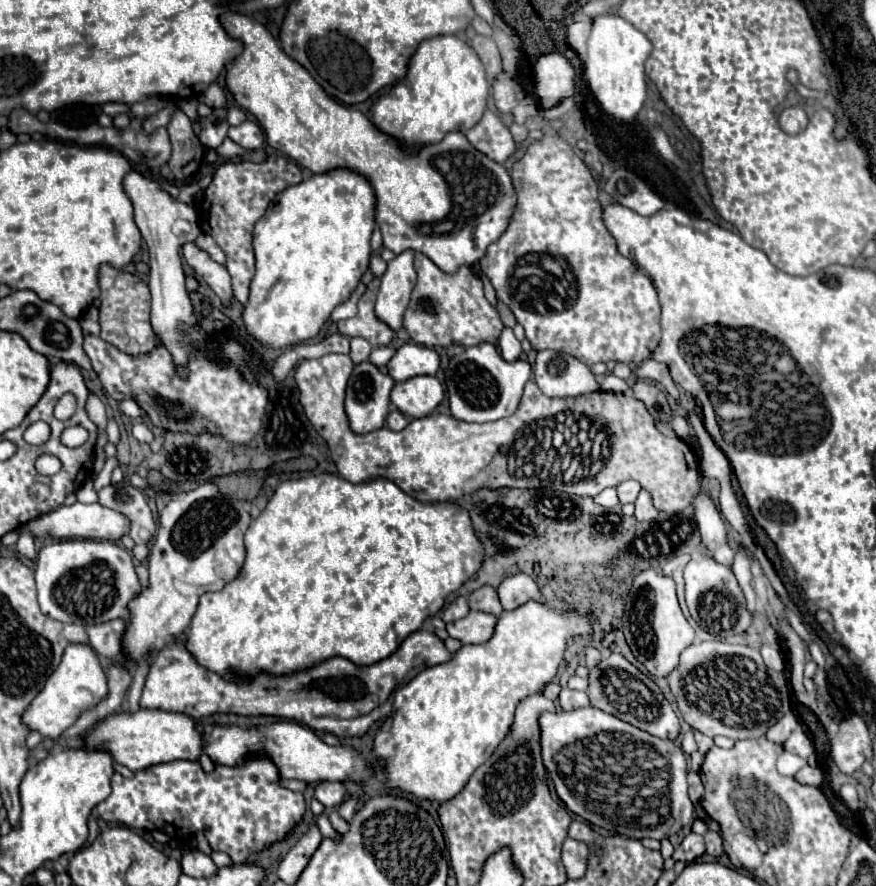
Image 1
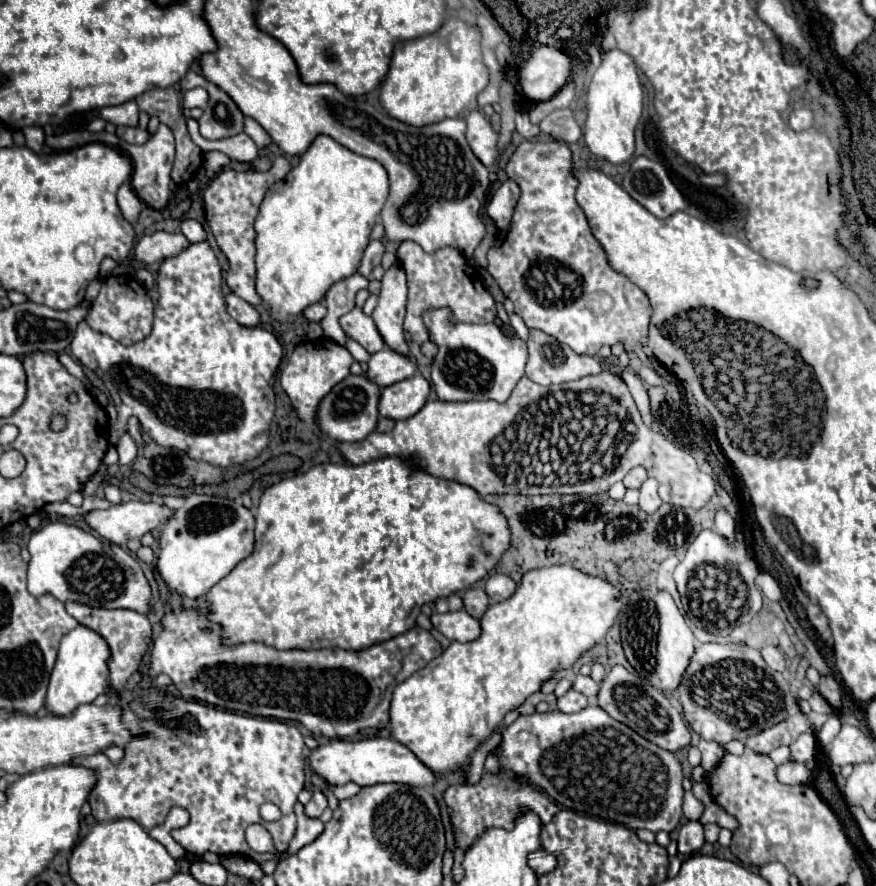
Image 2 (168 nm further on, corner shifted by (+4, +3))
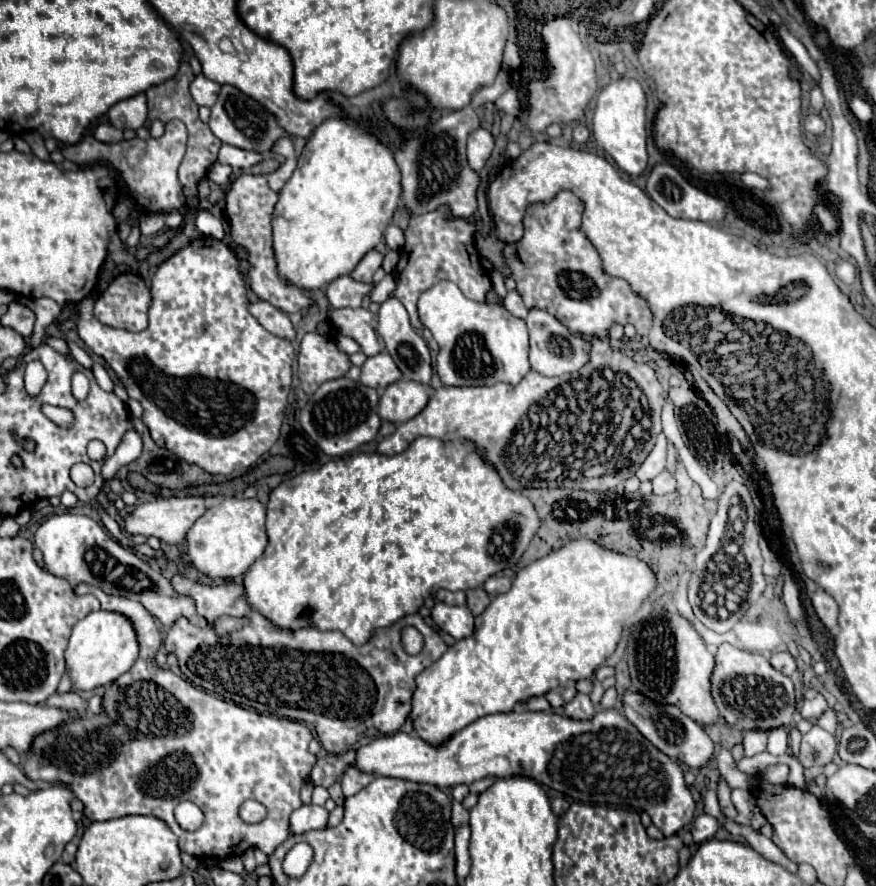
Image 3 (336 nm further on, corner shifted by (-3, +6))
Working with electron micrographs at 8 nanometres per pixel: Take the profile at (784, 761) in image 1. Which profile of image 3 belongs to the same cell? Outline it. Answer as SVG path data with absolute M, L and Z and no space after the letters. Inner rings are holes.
M782 727L768 731L768 751L772 755L784 755L788 751L788 733Z

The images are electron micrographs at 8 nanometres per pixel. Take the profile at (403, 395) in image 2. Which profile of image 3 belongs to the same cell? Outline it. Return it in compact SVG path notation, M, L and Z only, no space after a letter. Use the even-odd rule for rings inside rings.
M400 379L386 387L380 397L378 415L392 423L404 423L416 417L428 405L428 387L418 381Z

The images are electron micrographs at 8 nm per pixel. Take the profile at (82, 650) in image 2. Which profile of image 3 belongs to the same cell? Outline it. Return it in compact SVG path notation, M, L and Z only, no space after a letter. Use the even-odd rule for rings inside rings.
M92 611L74 625L64 657L66 675L70 677L74 691L94 691L96 687L110 685L126 673L138 657L138 641L132 623L112 611Z

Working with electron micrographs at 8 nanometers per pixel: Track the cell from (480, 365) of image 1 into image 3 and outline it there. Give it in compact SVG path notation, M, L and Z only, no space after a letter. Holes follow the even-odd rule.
M440 281L438 285L430 287L422 293L418 301L418 313L422 325L426 325L438 347L438 359L436 359L436 371L440 375L440 381L448 387L468 387L468 385L496 385L496 383L510 383L518 385L522 377L530 371L528 363L528 329L526 323L514 315L510 315L502 305L498 303L476 303L462 295L458 285L452 281Z

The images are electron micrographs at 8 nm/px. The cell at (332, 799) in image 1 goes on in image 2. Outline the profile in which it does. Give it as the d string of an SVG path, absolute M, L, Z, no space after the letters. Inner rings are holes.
M315 790L315 792L313 792L313 798L305 804L305 814L307 814L309 818L319 818L325 808L327 808L327 798L323 796L323 792Z

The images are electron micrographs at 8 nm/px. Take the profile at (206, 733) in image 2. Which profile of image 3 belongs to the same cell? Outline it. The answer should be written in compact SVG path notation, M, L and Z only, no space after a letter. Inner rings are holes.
M78 585L78 587L74 589L74 593L76 593L76 595L86 595L86 593L90 593L90 595L94 595L94 597L100 601L102 609L124 615L124 617L132 623L132 627L134 627L134 631L136 631L138 645L140 645L140 655L138 655L136 663L132 665L132 669L130 669L128 673L124 673L118 681L114 681L114 685L112 685L110 689L106 689L104 701L102 701L102 707L104 707L104 713L102 713L102 715L82 717L82 721L66 721L66 725L60 725L58 729L50 731L50 733L42 733L42 735L38 735L38 737L34 739L34 745L32 745L30 753L26 755L26 765L24 765L26 777L28 777L28 779L34 779L34 781L36 781L36 779L42 779L42 781L48 781L48 783L54 783L54 781L66 783L70 789L74 789L74 795L86 805L84 815L86 815L88 819L92 819L92 821L108 821L108 819L116 819L116 817L124 817L124 815L154 815L154 817L162 819L162 821L174 831L174 835L178 837L180 849L186 851L186 853L190 853L190 855L194 855L194 857L218 857L218 859L222 859L222 857L232 855L238 845L240 845L240 849L242 849L240 853L244 853L246 849L258 847L258 849L264 851L266 855L272 855L272 853L276 851L276 847L282 845L282 843L288 839L288 835L292 835L292 833L290 833L288 817L290 817L290 813L292 813L294 809L302 807L302 801L300 801L300 787L302 787L302 783L306 781L306 777L310 775L310 771L312 771L312 767L314 767L314 763L316 763L316 755L312 755L310 749L308 749L308 745L310 745L310 735L312 735L310 729L308 729L304 723L300 723L300 721L290 721L290 719L286 719L286 717L280 719L280 717L274 717L274 715L260 715L260 713L242 709L242 707L238 707L238 705L232 703L232 701L224 701L219 695L216 696L214 693L206 693L206 691L196 689L194 685L190 685L190 683L184 681L182 677L176 677L172 671L160 669L160 667L156 665L156 661L154 661L154 655L156 655L156 651L160 649L162 637L160 637L160 631L158 631L158 627L156 627L154 617L152 617L142 605L138 605L138 601L126 601L126 597L110 597L110 595L102 593L100 589L90 589L90 585ZM182 799L194 801L194 803L202 809L202 813L204 813L202 829L198 829L198 831L194 831L194 833L180 829L180 825L176 823L172 811L174 811L174 807L176 807ZM246 799L256 799L256 801L260 801L260 803L268 809L268 815L266 815L264 821L260 821L260 823L256 823L256 825L248 825L248 823L244 823L244 821L240 819L238 807L240 807Z

